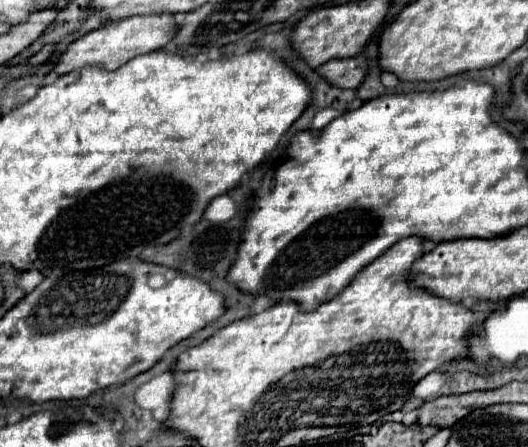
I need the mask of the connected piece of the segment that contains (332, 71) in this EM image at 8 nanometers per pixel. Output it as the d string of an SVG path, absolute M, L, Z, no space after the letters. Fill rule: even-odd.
M345 58L345 60L331 60L317 68L317 74L323 76L335 88L357 88L365 78L367 60L361 58Z

